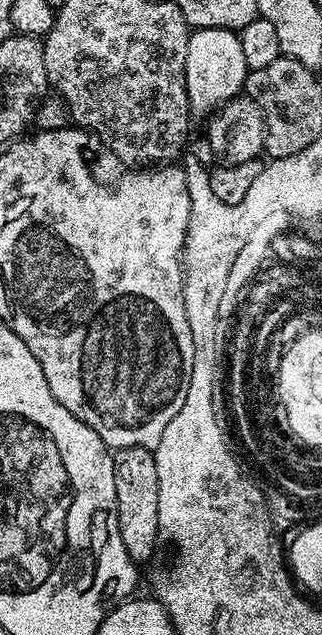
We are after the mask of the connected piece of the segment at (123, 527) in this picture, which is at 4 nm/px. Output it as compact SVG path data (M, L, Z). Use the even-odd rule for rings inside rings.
M120 447L113 452L113 457L120 541L124 541L130 560L136 565L143 565L153 557L160 536L160 481L156 477L154 453L149 447Z

